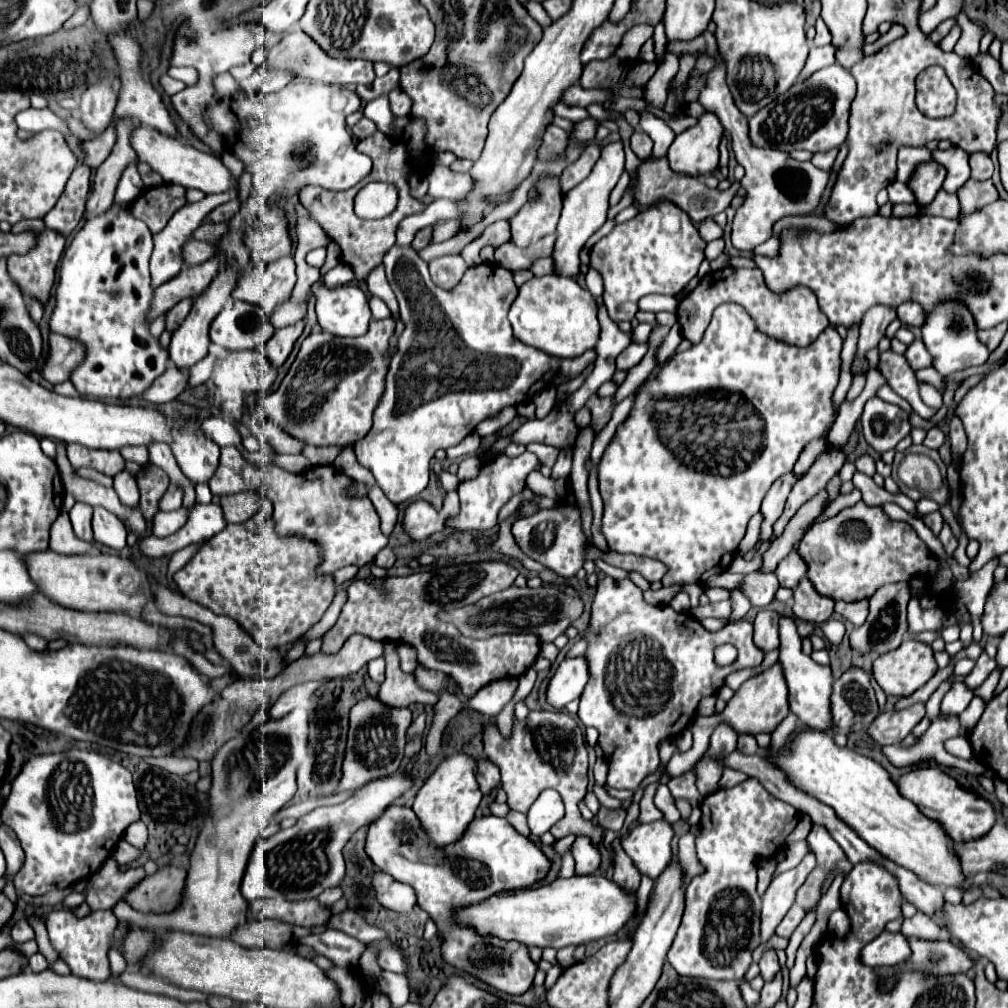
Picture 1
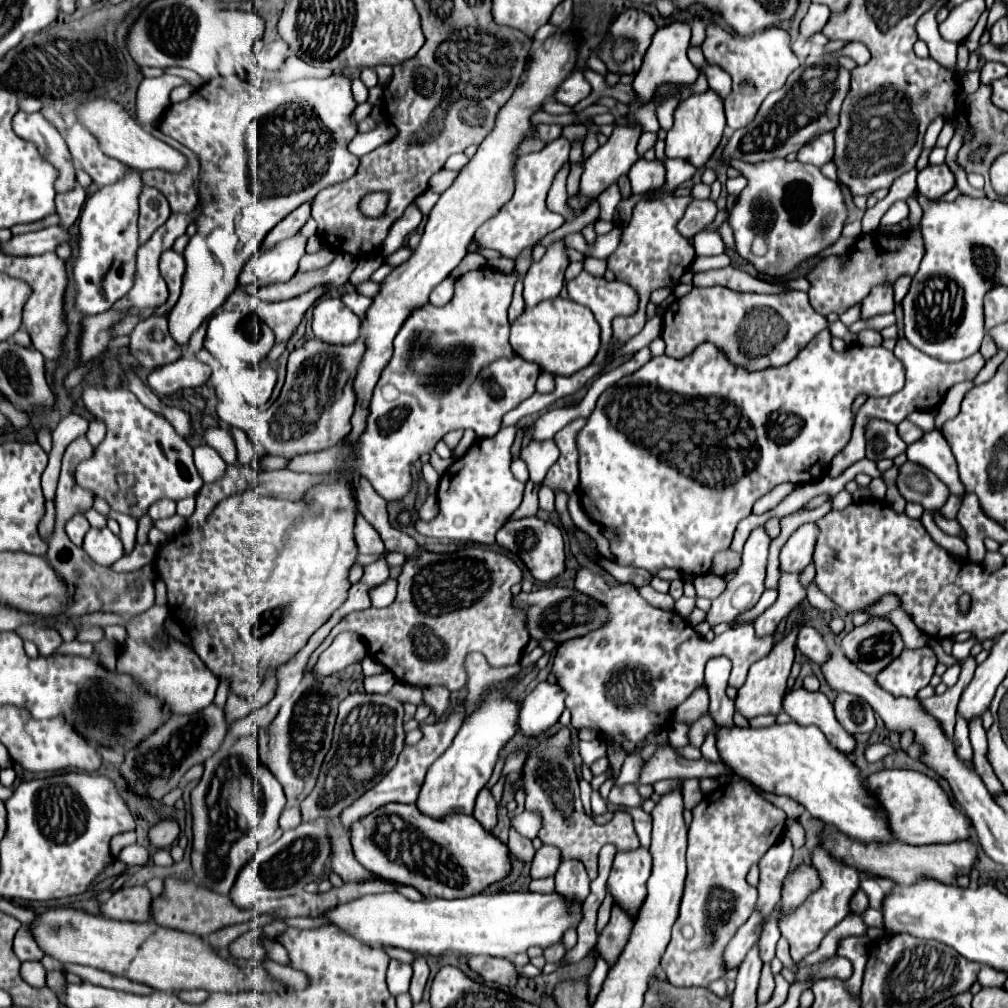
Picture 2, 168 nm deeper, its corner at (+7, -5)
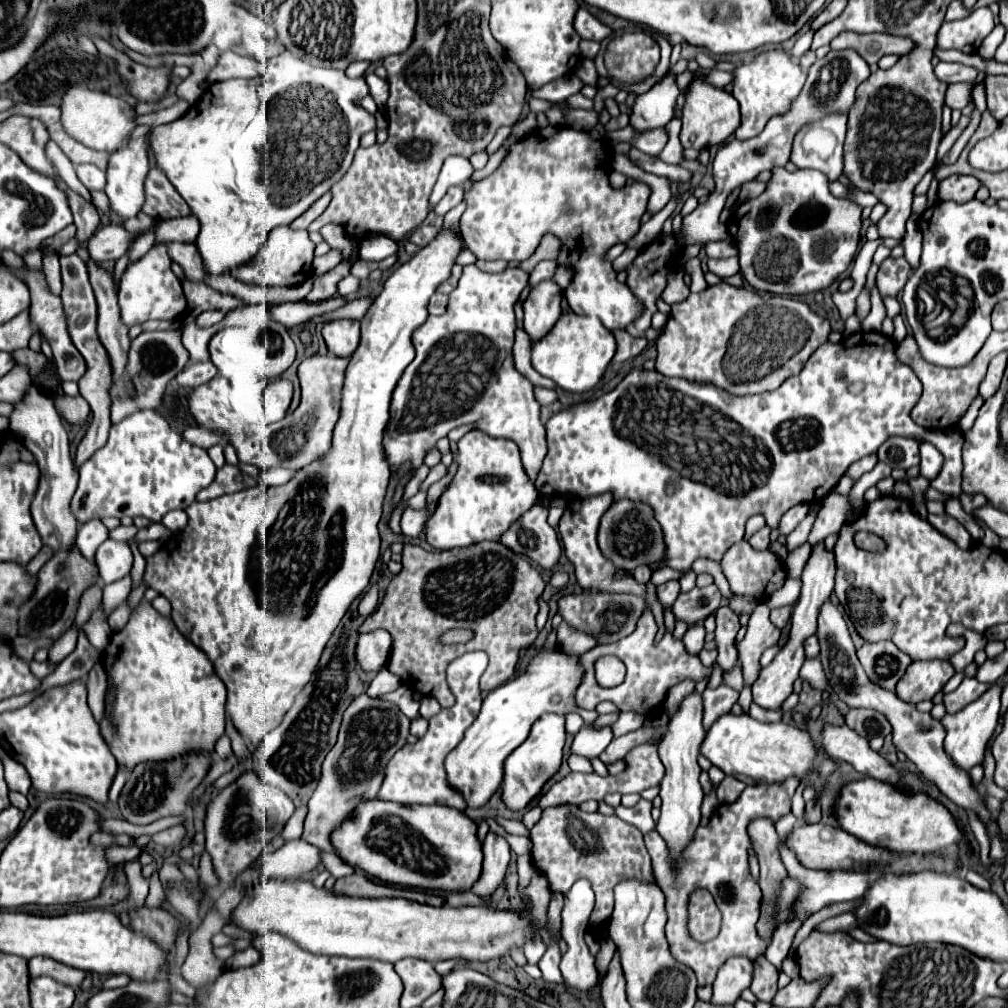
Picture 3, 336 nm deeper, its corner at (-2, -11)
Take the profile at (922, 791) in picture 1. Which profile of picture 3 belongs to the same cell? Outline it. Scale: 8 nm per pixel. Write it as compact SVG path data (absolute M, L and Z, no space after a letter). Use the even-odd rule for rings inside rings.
M877 779L847 783L833 803L833 817L849 835L893 853L929 853L951 847L961 837L953 815L941 803L933 801L923 791L905 795L901 789Z

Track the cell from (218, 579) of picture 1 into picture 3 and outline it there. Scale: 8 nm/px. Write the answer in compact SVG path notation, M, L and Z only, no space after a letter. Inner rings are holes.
M443 229L435 241L395 269L385 281L383 291L361 319L361 343L345 371L341 415L327 455L299 469L285 485L265 489L255 485L205 503L193 501L185 509L189 525L173 533L155 555L147 557L143 583L169 599L171 617L181 635L213 661L217 675L227 687L227 717L241 737L257 747L281 723L295 695L315 671L321 651L339 625L341 615L369 585L375 561L379 559L377 523L391 475L383 451L383 433L389 423L393 387L413 361L415 347L411 337L429 315L429 297L449 277L461 249L463 241Z

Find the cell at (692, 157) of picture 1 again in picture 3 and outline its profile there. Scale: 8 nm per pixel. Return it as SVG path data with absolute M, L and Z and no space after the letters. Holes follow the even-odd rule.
M695 73L689 85L683 89L683 93L685 93L685 105L683 105L683 117L681 117L683 127L679 139L685 149L691 147L701 151L711 145L721 145L729 135L735 133L741 115L739 115L739 103L731 93L711 85L703 73Z

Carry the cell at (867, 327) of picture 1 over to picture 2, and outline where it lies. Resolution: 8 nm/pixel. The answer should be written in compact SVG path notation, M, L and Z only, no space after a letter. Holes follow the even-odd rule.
M888 285L872 289L872 293L862 301L862 321L870 321L876 315L892 313L894 311L894 299L892 299L892 289Z

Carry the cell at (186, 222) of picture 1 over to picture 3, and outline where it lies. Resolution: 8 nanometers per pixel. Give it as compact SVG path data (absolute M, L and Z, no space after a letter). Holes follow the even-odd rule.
M159 245L149 249L149 253L131 263L121 277L119 283L119 305L121 305L121 319L127 327L141 325L149 319L179 319L187 309L185 295L181 291L181 281L171 271L171 259L167 255L167 245Z

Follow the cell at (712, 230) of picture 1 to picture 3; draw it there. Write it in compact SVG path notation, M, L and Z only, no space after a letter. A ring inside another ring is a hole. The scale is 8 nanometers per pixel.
M729 257L729 259L709 259L709 271L713 271L715 275L719 275L721 279L737 275L739 273L739 263L737 257Z

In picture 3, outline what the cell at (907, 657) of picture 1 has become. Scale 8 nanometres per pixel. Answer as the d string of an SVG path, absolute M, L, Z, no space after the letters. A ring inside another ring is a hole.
M913 661L897 683L897 695L907 703L933 699L933 695L943 689L943 685L953 677L953 673L955 669L949 661Z

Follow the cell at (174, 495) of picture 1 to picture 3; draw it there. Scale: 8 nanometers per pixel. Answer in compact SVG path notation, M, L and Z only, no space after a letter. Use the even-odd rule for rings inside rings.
M181 509L169 511L169 513L161 519L161 523L163 523L169 531L177 533L177 531L185 529L185 525L187 525L187 513L185 513L185 511L181 511Z

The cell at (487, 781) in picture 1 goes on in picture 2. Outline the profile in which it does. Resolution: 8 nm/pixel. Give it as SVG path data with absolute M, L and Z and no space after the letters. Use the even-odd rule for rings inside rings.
M482 789L476 797L476 807L474 807L474 813L472 813L482 825L484 829L492 831L492 827L496 825L496 801L494 801L494 795L490 789Z

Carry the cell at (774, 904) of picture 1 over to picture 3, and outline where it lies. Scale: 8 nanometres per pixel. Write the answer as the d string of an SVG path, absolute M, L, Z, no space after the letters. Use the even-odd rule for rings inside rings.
M731 957L717 973L713 983L713 1005L735 1005L741 991L749 987L753 963L747 957Z

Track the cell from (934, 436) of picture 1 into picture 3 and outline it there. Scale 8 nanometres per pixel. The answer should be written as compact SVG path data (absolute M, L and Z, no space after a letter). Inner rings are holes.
M921 443L921 475L927 477L929 481L935 479L943 467L943 455L931 445L931 443Z

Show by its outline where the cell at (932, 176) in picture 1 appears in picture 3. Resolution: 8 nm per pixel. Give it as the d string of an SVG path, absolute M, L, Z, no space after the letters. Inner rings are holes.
M953 175L953 177L947 177L943 183L939 183L939 199L965 203L975 197L979 187L981 187L981 181L971 175Z

